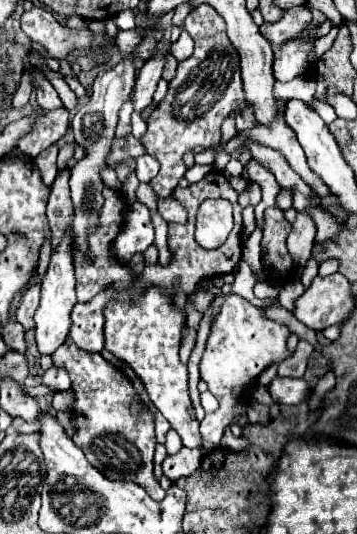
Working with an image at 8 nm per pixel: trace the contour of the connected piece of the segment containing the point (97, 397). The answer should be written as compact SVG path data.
M72 344L60 346L54 354L52 360L56 366L64 366L70 374L72 380L72 390L76 394L74 402L74 422L76 422L76 434L74 434L74 444L86 454L88 462L96 466L104 476L114 478L114 480L132 480L140 484L152 498L164 498L164 490L154 478L154 448L156 448L156 436L154 436L154 416L148 408L140 408L138 414L132 414L132 400L136 398L136 390L132 388L132 382L126 378L122 370L116 366L108 364L100 354L94 354L82 348L76 348Z

